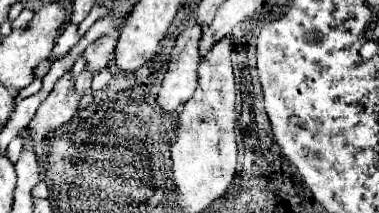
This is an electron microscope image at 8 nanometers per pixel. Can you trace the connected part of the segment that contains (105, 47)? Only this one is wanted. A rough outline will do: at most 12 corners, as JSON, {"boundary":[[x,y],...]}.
{"boundary":[[102,36],[84,50],[86,70],[108,66],[116,38]]}

